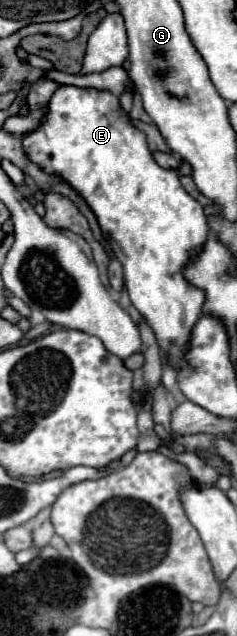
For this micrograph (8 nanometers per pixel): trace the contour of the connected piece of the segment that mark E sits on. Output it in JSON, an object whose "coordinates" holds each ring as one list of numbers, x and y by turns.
{"coordinates":[[62,85,52,95,42,127,26,135,24,149,34,163,42,165,48,173,62,175,88,201,104,233,112,235,112,239,120,245,126,277,136,277,126,279,126,289,130,293,132,305,152,327,156,341,160,343,160,351,168,355,168,359,172,359,172,365,176,369,184,367,184,351,188,351,192,327,202,315,204,305,204,291,192,287,188,279,184,279,184,267,192,257,200,253,202,245,206,243,208,223,204,207,182,189,178,171,162,169,152,159,144,133,130,125,128,115,122,111,116,95,112,95,110,91,80,89,72,85]]}

